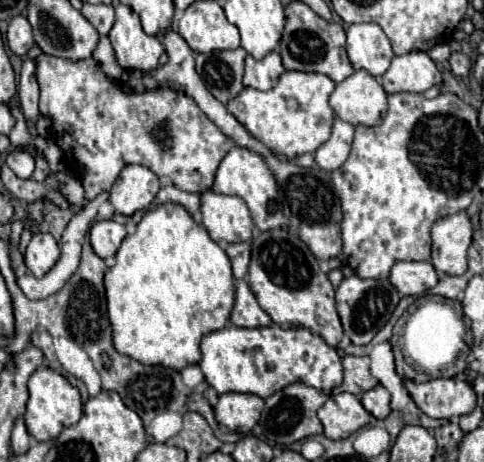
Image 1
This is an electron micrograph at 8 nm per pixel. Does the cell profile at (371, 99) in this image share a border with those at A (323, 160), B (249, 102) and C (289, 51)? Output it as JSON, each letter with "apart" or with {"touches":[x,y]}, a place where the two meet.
{"A":{"touches":[345,120]},"B":{"touches":[330,104]},"C":{"touches":[345,78]}}

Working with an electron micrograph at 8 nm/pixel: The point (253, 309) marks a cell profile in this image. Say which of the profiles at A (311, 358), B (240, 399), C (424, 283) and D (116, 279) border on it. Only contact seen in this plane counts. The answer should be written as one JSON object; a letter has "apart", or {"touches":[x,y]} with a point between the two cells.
{"A":{"touches":[250,327]},"B":"apart","C":"apart","D":{"touches":[233,301]}}

